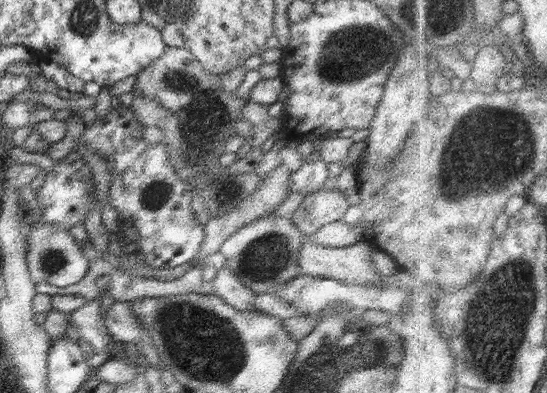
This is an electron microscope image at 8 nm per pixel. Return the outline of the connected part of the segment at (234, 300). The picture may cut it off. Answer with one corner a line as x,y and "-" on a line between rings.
223,266
218,269
210,285
214,288
216,296
223,298
236,310
256,311
254,300
256,300
257,292
242,283
240,277
228,267

